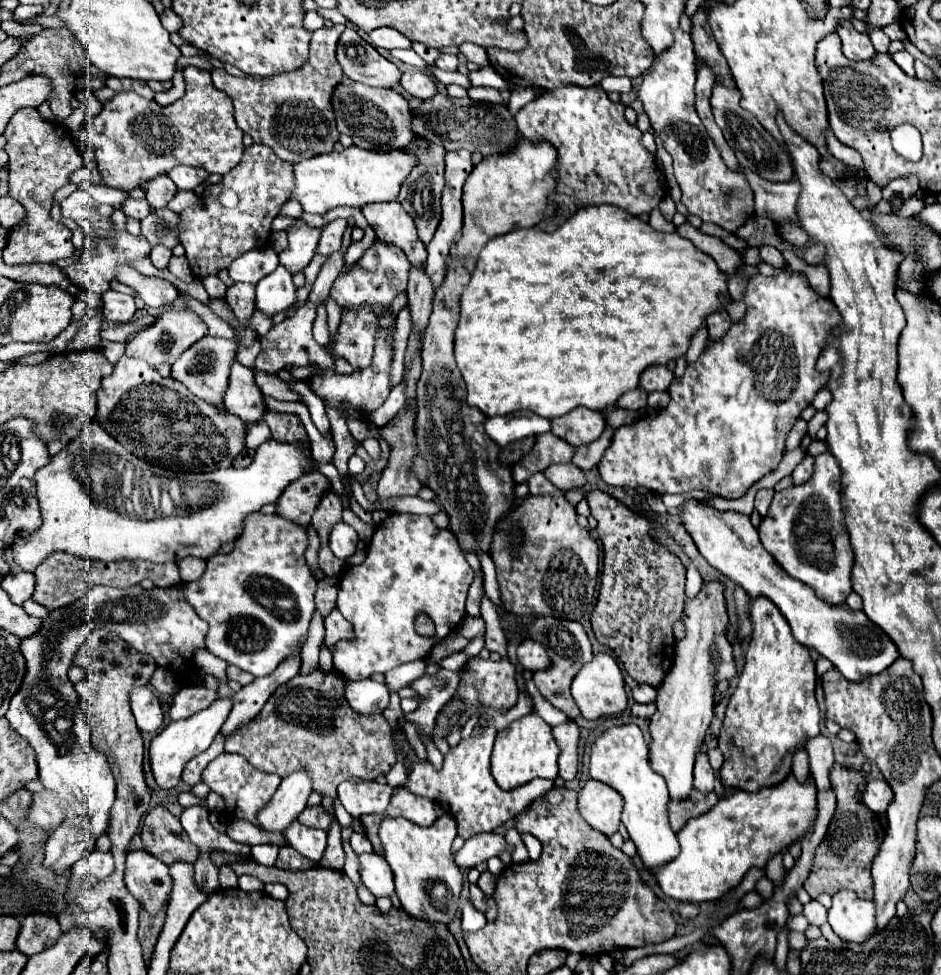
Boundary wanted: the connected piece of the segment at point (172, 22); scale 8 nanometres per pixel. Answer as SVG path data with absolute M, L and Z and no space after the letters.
M165 9L165 13L161 15L161 23L169 33L179 33L179 29L183 27L183 19L173 9Z

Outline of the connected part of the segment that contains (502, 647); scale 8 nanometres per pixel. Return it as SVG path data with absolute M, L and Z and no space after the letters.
M485 597L483 603L481 603L481 617L485 621L485 645L499 653L501 657L507 657L507 639L505 639L505 633L501 629L501 621L499 621L499 615L493 607L493 603Z

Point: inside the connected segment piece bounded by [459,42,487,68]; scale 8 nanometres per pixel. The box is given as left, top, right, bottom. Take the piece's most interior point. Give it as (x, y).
(470, 50)

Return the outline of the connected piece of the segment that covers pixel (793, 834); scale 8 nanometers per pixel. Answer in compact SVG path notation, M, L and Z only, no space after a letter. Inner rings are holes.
M789 773L781 783L763 787L757 793L735 791L707 811L707 815L687 821L687 827L677 833L681 853L675 861L655 869L657 883L667 897L677 901L717 901L735 889L751 867L765 869L775 853L781 853L811 833L815 817L817 787L811 775L805 783L799 783L795 775Z

